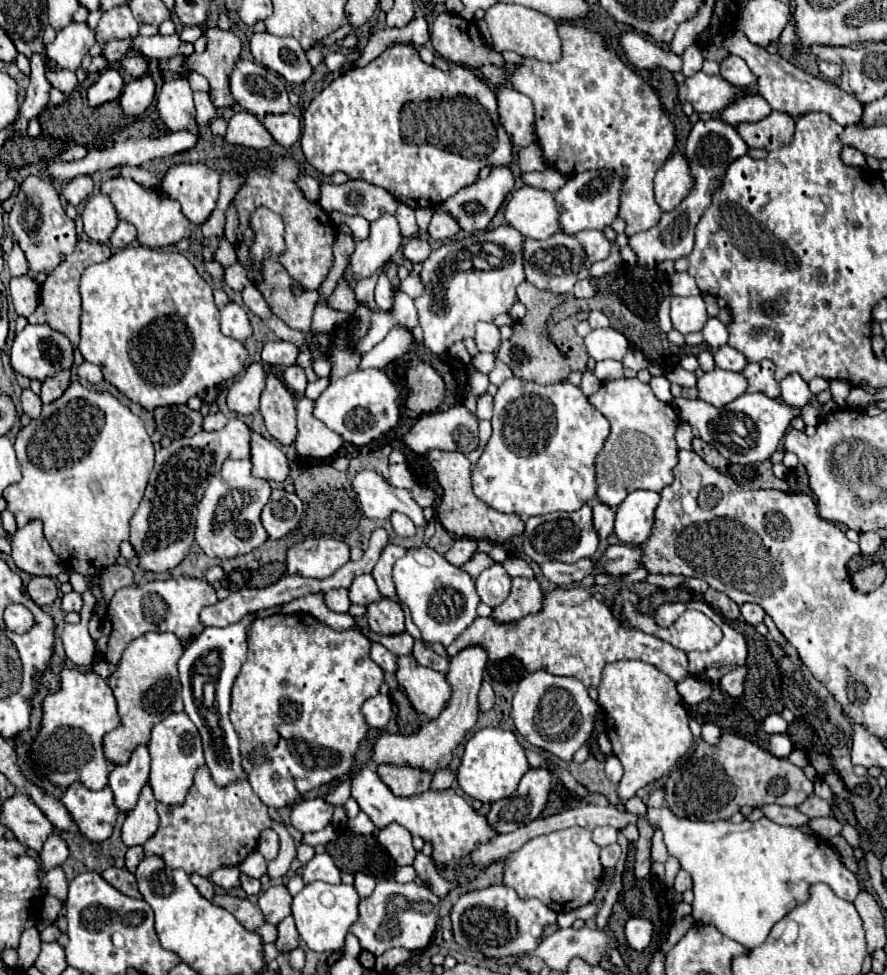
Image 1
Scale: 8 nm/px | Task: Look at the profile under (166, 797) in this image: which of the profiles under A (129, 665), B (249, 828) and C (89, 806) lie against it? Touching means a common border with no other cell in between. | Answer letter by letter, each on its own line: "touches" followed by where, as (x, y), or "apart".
A: touches (160, 721)
B: touches (187, 793)
C: apart

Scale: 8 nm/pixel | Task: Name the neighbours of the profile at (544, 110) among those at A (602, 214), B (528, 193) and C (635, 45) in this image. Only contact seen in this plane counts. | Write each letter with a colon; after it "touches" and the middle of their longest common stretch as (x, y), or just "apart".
A: touches (610, 169)
B: apart
C: touches (629, 64)

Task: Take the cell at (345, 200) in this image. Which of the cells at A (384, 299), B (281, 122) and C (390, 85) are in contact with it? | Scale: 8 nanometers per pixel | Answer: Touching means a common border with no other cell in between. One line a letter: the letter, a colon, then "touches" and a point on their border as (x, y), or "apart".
A: apart
B: apart
C: touches (379, 186)

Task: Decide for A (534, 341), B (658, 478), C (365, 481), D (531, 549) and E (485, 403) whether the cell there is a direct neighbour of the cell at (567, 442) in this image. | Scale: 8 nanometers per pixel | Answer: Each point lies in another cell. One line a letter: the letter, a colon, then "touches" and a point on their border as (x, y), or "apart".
A: touches (536, 382)
B: touches (602, 444)
C: apart
D: touches (557, 511)
E: touches (493, 408)

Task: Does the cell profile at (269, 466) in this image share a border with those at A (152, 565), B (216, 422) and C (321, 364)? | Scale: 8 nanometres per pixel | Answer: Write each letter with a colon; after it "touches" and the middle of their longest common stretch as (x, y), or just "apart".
A: touches (251, 444)
B: apart
C: apart

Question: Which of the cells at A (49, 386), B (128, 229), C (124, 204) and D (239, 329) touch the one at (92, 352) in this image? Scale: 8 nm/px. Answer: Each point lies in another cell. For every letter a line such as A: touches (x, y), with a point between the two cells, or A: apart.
A: apart
B: touches (125, 247)
C: touches (151, 247)
D: touches (223, 333)

